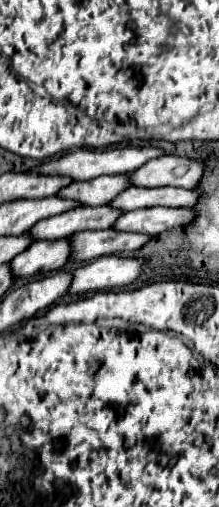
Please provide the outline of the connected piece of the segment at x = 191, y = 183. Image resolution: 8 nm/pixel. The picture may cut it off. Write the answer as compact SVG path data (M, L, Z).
M157 157L135 173L125 173L133 187L179 187L193 189L203 175L203 165L183 157Z

